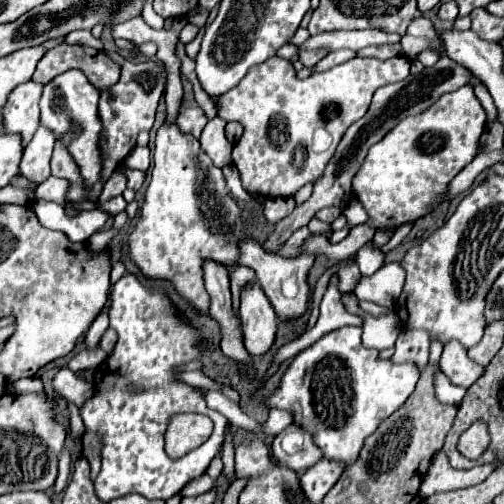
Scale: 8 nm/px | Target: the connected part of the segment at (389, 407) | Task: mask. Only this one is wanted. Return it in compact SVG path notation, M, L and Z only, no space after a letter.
M347 325L325 333L319 341L297 353L283 373L275 393L265 399L265 405L267 409L287 409L293 415L293 425L311 433L323 459L339 461L343 467L349 467L357 461L365 439L377 431L383 419L393 415L409 399L417 381L419 373L413 365L393 365L389 359L379 359L377 353L361 347L361 327Z

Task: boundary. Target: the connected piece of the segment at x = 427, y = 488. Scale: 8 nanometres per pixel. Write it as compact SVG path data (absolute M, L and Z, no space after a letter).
M437 451L429 471L421 483L419 493L423 497L435 495L439 491L455 491L455 489L463 489L463 487L471 487L481 483L495 467L493 465L483 465L483 467L473 467L469 471L461 471L451 467L447 455L443 451Z

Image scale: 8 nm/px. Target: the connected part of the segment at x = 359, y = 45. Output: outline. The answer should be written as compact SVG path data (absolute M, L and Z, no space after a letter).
M353 29L353 31L325 31L321 35L309 37L301 49L351 49L359 51L367 45L395 45L399 43L399 35L395 33L383 33L381 29Z

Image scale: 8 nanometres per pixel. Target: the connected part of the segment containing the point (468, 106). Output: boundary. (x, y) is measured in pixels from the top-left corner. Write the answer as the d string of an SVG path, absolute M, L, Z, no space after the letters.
M473 85L445 93L425 113L407 117L369 149L361 169L353 177L353 193L367 211L367 225L397 227L423 217L441 203L449 181L473 161L477 141L485 129L487 115L475 97Z

